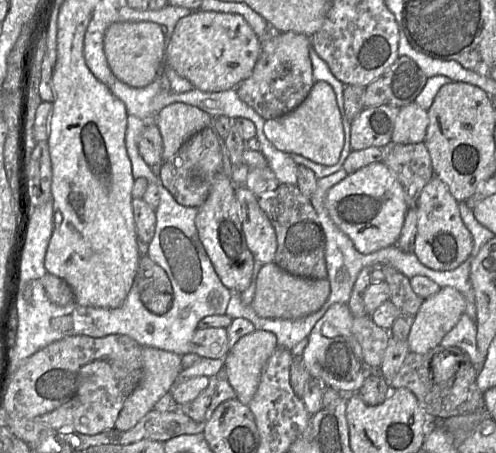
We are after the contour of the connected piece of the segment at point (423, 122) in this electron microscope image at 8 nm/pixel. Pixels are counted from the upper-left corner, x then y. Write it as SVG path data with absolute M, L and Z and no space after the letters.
M412 102L400 108L391 140L394 143L424 143L429 124L427 110Z

